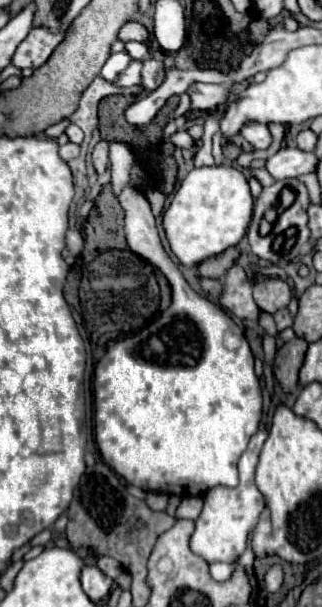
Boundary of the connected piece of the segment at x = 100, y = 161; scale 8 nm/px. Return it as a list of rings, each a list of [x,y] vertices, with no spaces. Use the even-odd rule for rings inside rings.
[[[101,140],[93,148],[93,166],[95,166],[97,174],[103,174],[107,170],[107,148],[109,148],[109,144],[105,140]]]

